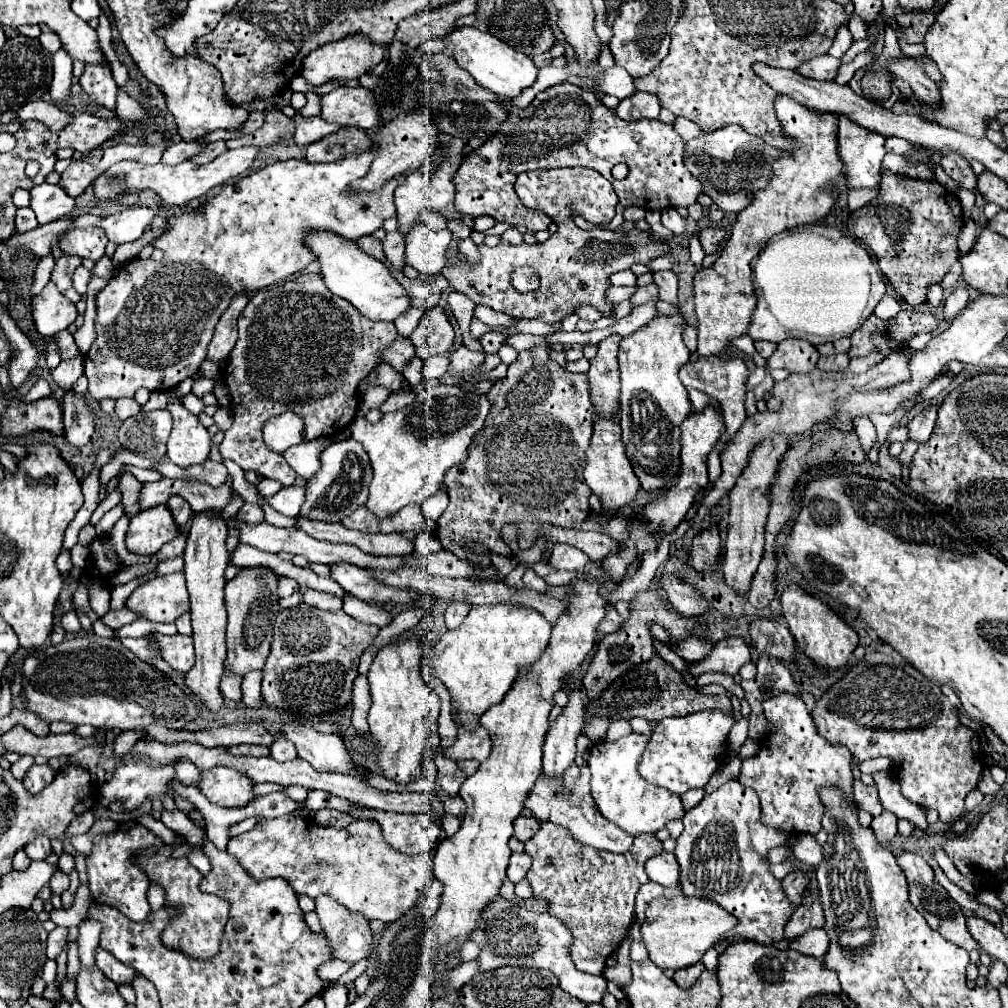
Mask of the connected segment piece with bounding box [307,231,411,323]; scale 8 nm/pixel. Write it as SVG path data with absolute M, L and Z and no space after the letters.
M321 231L321 233L311 233L307 237L307 247L317 255L317 261L321 263L321 275L325 279L327 289L337 297L347 299L367 319L385 321L385 323L391 321L393 323L399 315L403 315L405 311L411 309L409 295L391 277L389 269L381 261L365 255L357 247L357 243L347 241L339 235L333 235L333 233Z

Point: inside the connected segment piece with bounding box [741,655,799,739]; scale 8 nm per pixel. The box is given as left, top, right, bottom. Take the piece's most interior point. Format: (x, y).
(773, 677)

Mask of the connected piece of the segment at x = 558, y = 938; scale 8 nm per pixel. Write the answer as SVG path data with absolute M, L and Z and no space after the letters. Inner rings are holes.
M499 895L495 897L495 901L491 901L491 905L487 905L487 909L483 909L479 917L479 929L475 929L475 933L471 933L469 939L477 943L481 949L477 957L481 973L507 965L551 969L559 979L561 989L565 989L569 995L577 997L579 1001L597 1003L603 999L603 993L607 989L607 979L603 975L591 975L575 969L569 957L571 931L549 913L537 913L525 909L519 903Z

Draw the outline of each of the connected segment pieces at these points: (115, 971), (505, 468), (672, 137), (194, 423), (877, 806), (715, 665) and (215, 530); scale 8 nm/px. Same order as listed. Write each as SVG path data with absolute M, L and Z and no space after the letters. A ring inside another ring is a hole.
M97 947L95 951L95 961L99 965L99 969L115 983L125 983L125 985L131 985L131 979L137 975L135 969L123 965L121 961L117 961L113 955L109 955L103 947Z
M541 343L519 353L517 361L509 365L507 375L503 379L497 379L487 393L493 405L491 415L487 417L483 429L473 437L467 461L449 469L449 473L445 475L449 507L439 517L437 537L443 549L455 553L461 559L469 559L475 565L489 565L491 553L511 555L509 545L501 539L501 529L505 525L515 525L519 547L529 549L537 537L535 523L581 527L581 523L591 515L591 489L583 481L583 465L587 465L585 451L589 449L595 421L595 409L587 389L587 375L567 371L549 355L549 343ZM471 543L483 545L487 551L483 555L477 555L477 551L469 547Z
M559 83L539 93L527 109L511 105L507 121L499 135L487 139L479 149L473 149L461 163L455 183L455 207L463 215L479 217L491 215L497 221L511 223L525 231L547 229L551 217L543 211L527 209L521 205L513 183L515 177L531 169L559 169L559 167L593 167L611 181L619 203L617 215L607 225L587 223L579 213L571 213L579 229L605 227L617 231L625 219L625 207L641 207L645 211L663 211L671 207L689 207L703 191L701 183L683 165L683 139L675 133L673 125L663 121L623 121L615 117L615 109L605 107L595 91L579 89L573 95L573 85ZM625 163L629 175L623 181L611 177L611 167Z
M179 397L171 399L167 407L173 415L173 431L167 441L167 457L179 467L189 467L195 463L203 463L209 457L211 435L199 423L199 419L189 413Z
M855 781L853 787L855 787L855 801L857 801L859 809L871 813L873 817L883 811L883 805L881 805L881 801L879 801L879 797L877 797L877 787L875 787L875 785L867 787L867 785L863 785L861 781Z
M725 637L715 649L699 663L691 665L691 673L697 677L705 671L721 671L729 675L737 675L739 669L751 661L751 649L741 637Z
M201 511L193 517L191 529L189 529L187 547L183 553L185 559L185 577L187 577L187 589L191 597L191 619L193 619L193 643L195 643L195 667L185 675L185 685L205 703L209 711L217 711L223 703L223 695L219 691L219 679L223 675L223 661L227 659L227 647L225 647L225 625L227 625L227 613L223 603L223 571L227 567L227 525L223 521L215 521L211 513Z

